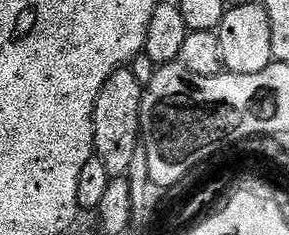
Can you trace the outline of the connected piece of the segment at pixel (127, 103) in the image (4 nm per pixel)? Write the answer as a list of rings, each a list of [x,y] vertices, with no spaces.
[[[131,67],[118,69],[102,86],[98,102],[94,106],[94,155],[106,165],[111,176],[127,176],[134,150],[142,143],[140,135],[140,115],[145,87],[140,85]]]

